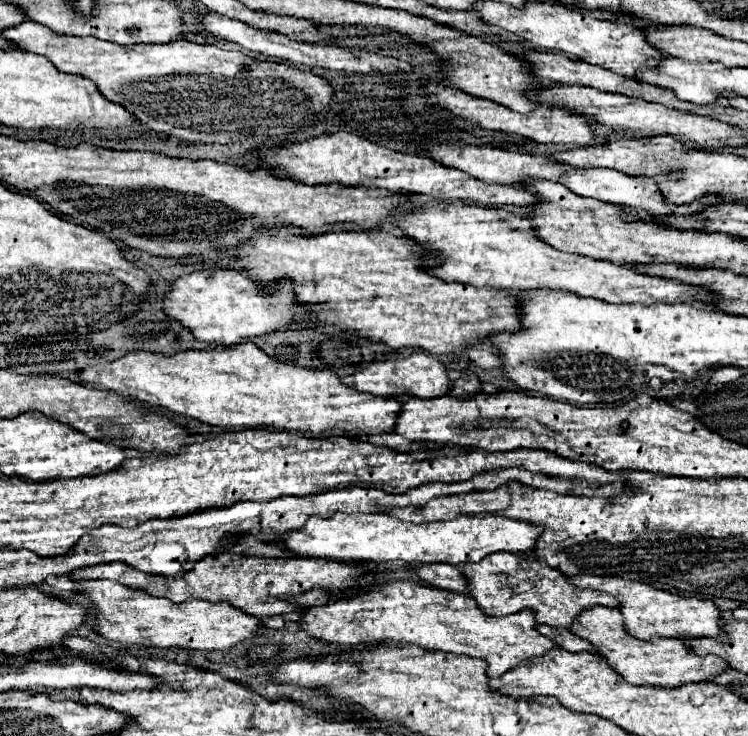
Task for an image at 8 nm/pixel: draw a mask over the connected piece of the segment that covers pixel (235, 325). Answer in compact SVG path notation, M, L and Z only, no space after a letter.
M211 267L181 275L163 295L161 311L189 329L197 341L237 345L241 339L265 335L285 325L299 325L303 311L293 297L291 281L279 281L265 291L255 281L249 281L249 277L233 269Z

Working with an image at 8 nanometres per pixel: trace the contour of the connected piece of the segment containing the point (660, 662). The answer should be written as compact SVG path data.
M589 607L573 619L569 627L573 635L589 641L593 649L627 681L633 685L661 685L661 687L681 687L685 683L707 681L711 675L727 669L725 661L717 655L699 657L685 649L681 639L665 639L653 635L649 641L629 637L623 629L623 617L619 609L611 607Z

